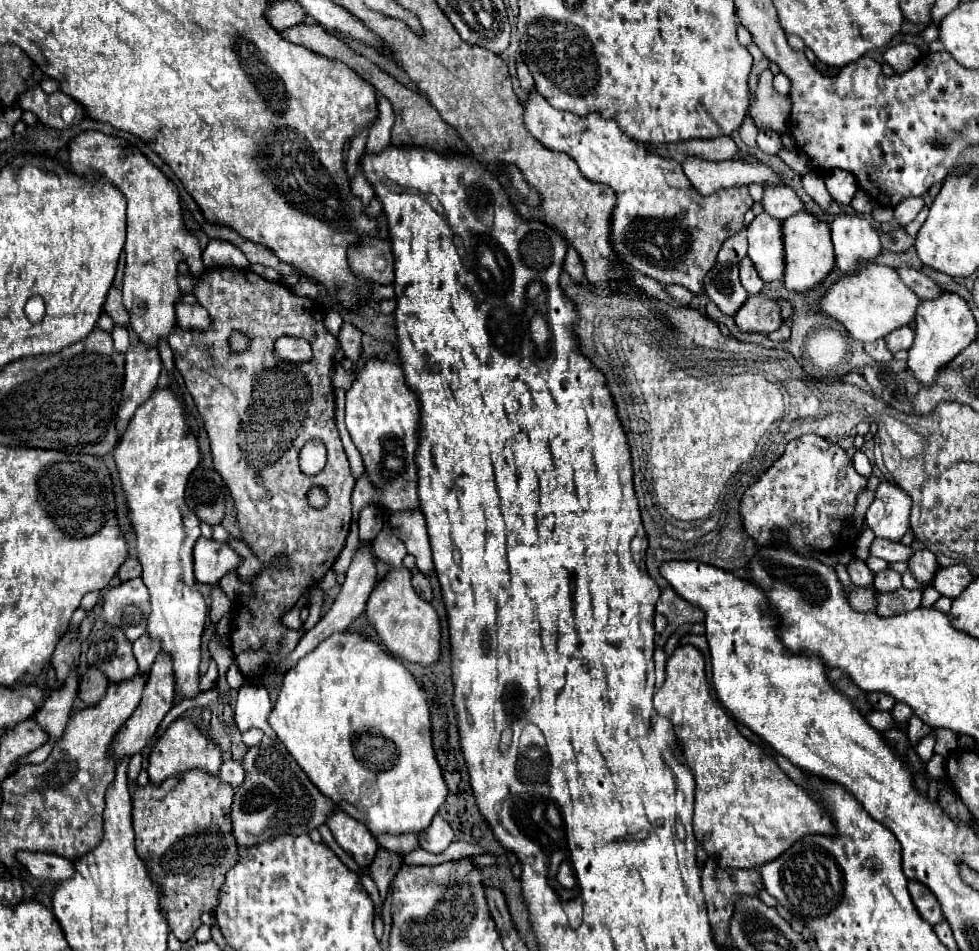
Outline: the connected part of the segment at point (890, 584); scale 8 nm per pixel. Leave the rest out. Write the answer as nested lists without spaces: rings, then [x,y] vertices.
[[[880,570],[874,574],[874,588],[878,592],[894,592],[902,586],[902,576],[896,570]]]

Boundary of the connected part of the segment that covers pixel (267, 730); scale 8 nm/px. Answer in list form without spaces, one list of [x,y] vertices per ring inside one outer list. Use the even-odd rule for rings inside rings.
[[[244,684],[238,690],[238,698],[236,698],[236,724],[240,732],[248,732],[252,728],[260,728],[266,736],[274,736],[274,730],[268,724],[268,716],[272,710],[272,702],[268,696],[268,690],[264,686],[252,686],[252,684]]]

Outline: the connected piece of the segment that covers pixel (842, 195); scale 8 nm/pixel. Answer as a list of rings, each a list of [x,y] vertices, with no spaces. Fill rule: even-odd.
[[[830,170],[826,176],[826,188],[830,192],[830,196],[842,206],[846,208],[850,204],[850,200],[854,198],[856,190],[858,190],[858,184],[856,184],[856,178],[844,170]]]

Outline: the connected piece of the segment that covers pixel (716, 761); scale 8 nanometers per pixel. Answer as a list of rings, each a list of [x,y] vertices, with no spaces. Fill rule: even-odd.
[[[680,646],[666,662],[666,680],[654,694],[654,708],[676,726],[676,736],[684,748],[684,758],[696,778],[694,802],[694,836],[698,846],[712,854],[720,868],[760,868],[764,862],[780,856],[796,838],[804,834],[832,834],[832,820],[810,798],[810,794],[794,784],[778,764],[754,742],[746,740],[734,720],[710,696],[706,682],[704,656],[694,646]]]

